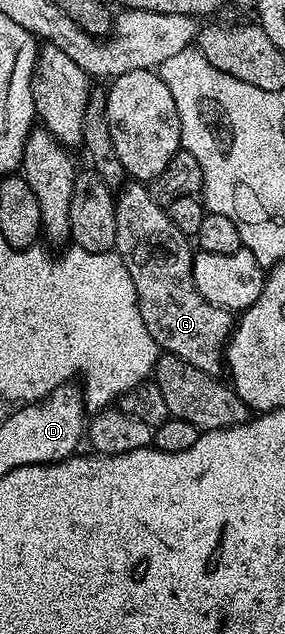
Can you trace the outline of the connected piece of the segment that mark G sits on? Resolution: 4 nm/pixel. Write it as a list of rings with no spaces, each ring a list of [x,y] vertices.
[[[125,182],[119,188],[115,200],[118,221],[115,252],[122,257],[130,273],[130,281],[134,281],[134,289],[138,293],[138,309],[142,313],[142,321],[146,321],[146,333],[154,337],[161,352],[182,357],[182,361],[194,365],[194,369],[202,369],[208,375],[219,376],[226,367],[226,348],[232,335],[234,315],[218,305],[210,305],[210,301],[206,301],[202,293],[198,293],[192,280],[194,247],[189,236],[183,235],[178,225],[170,221],[167,210],[154,201],[151,190],[143,182]]]

